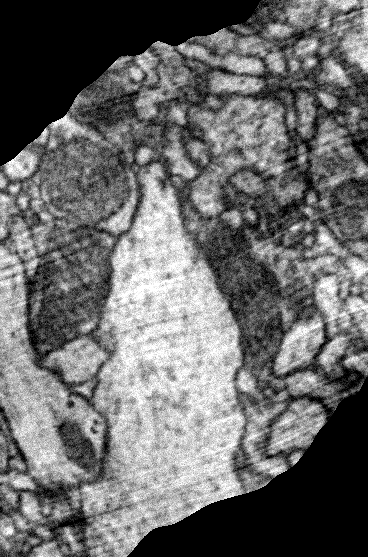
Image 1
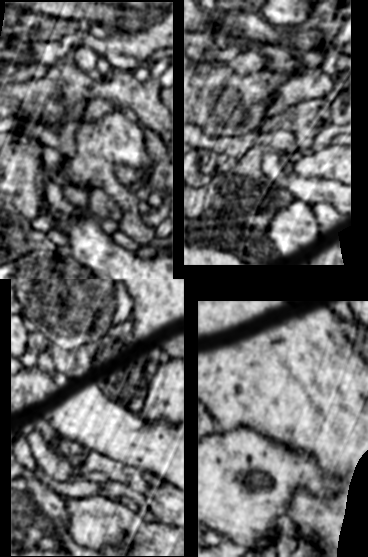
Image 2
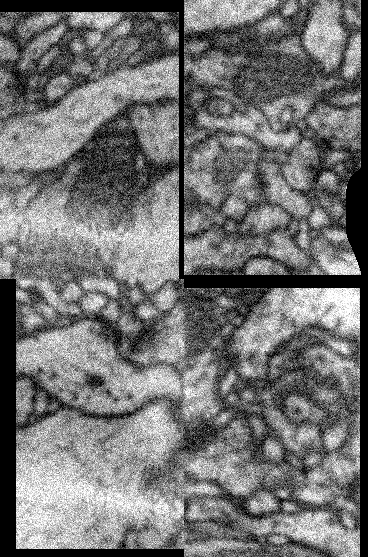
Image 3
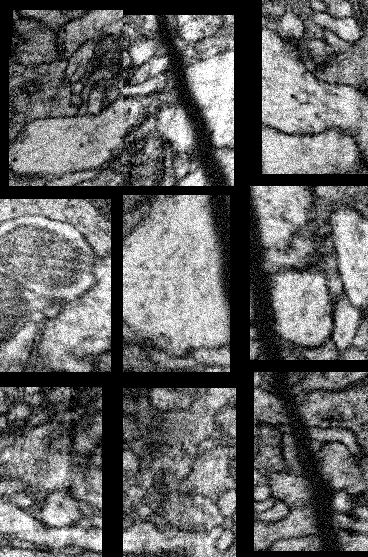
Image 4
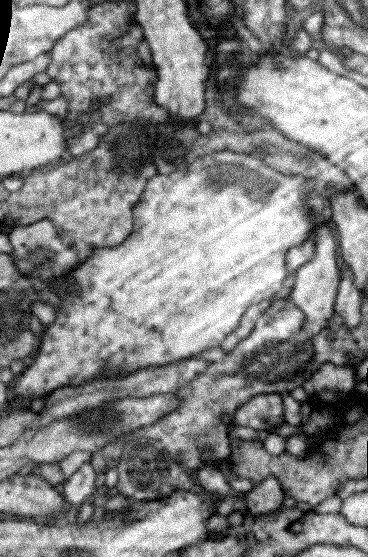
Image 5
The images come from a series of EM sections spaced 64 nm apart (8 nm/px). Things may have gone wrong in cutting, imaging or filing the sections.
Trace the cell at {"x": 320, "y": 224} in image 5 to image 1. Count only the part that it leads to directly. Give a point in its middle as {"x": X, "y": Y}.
{"x": 300, "y": 345}

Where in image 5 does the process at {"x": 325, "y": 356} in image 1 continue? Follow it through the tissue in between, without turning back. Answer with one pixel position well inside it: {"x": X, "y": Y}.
{"x": 349, "y": 301}

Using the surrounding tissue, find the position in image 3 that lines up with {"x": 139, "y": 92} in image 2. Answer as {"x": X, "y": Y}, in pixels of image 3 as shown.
{"x": 328, "y": 488}

